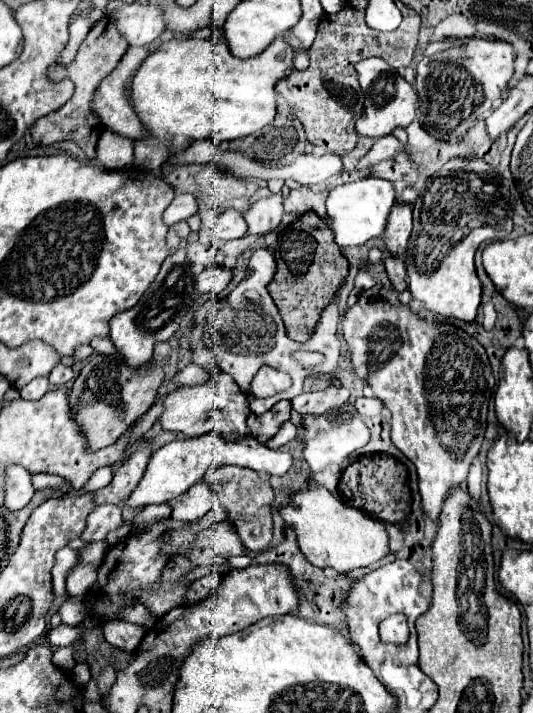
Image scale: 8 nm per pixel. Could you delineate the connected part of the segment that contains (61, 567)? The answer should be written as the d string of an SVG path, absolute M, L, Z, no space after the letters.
M63 548L55 554L55 568L53 568L53 584L55 584L55 594L61 596L65 594L65 580L67 574L79 564L79 552L71 548Z

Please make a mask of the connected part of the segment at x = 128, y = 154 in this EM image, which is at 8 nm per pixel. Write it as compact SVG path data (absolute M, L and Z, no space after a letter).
M105 130L97 144L97 158L107 170L121 170L133 162L133 140Z

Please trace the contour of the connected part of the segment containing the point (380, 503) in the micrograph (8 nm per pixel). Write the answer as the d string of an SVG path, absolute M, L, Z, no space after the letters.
M367 454L349 464L343 474L341 482L351 488L351 498L347 500L349 506L367 512L371 518L379 518L383 522L397 524L409 514L411 504L411 490L407 484L407 468L389 454Z

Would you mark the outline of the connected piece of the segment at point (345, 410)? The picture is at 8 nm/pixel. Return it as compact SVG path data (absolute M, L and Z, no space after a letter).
M345 402L343 406L333 408L321 416L303 416L301 426L305 428L303 456L313 472L319 472L321 468L325 468L329 464L343 466L351 452L359 450L361 446L365 446L369 442L369 430L351 402Z

